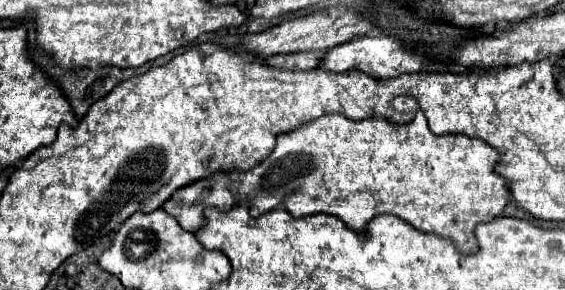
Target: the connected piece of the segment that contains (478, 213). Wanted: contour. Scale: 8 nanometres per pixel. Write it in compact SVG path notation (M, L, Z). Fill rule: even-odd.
M417 111L415 119L403 127L391 127L383 123L383 119L367 119L363 123L351 123L341 115L325 115L315 119L315 123L307 123L307 127L299 127L291 133L283 133L277 137L277 145L269 157L257 163L249 171L215 171L207 179L193 181L171 195L163 203L163 211L179 221L185 231L199 231L205 223L205 209L217 207L219 211L229 211L233 201L251 203L251 211L269 213L277 205L285 205L295 218L305 217L311 213L329 213L339 217L349 229L357 233L365 233L363 229L371 219L383 213L391 213L413 225L417 231L435 233L443 239L449 239L461 253L471 255L477 251L475 227L479 223L487 223L501 215L503 207L509 201L507 187L503 179L493 171L497 163L497 151L481 139L471 139L463 135L431 135L427 131L427 119L421 111Z

